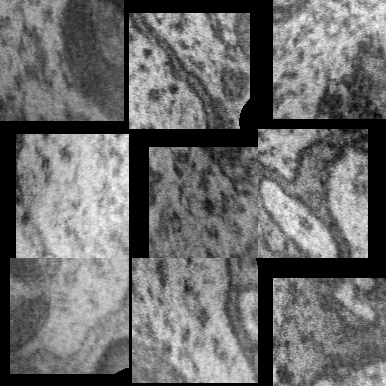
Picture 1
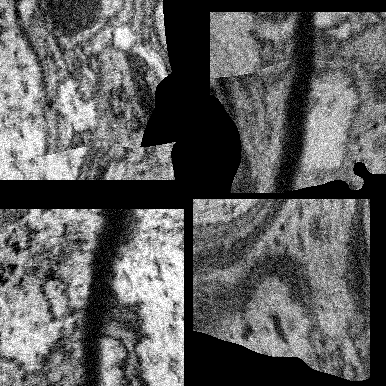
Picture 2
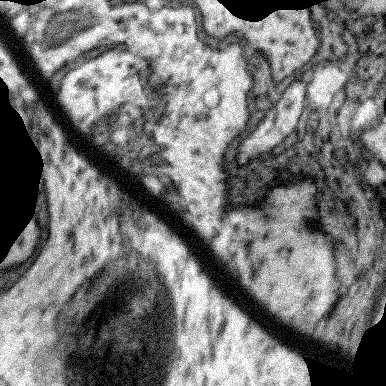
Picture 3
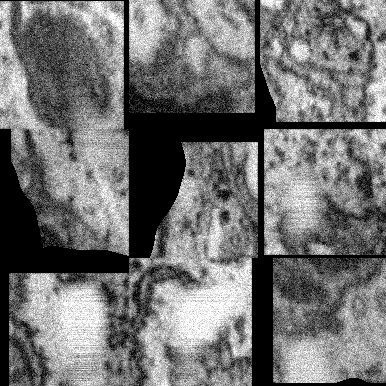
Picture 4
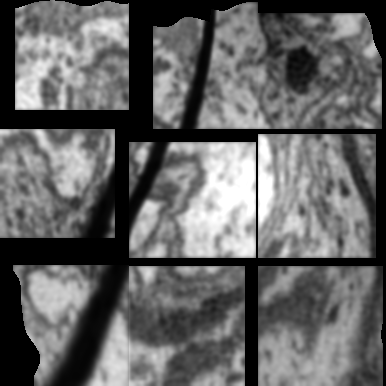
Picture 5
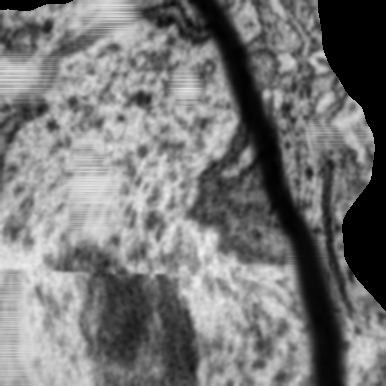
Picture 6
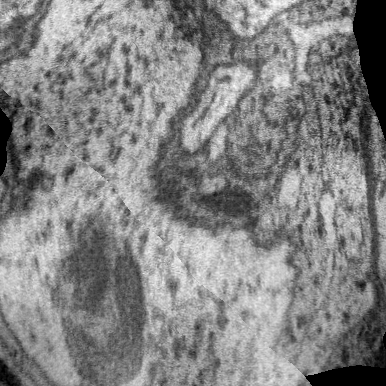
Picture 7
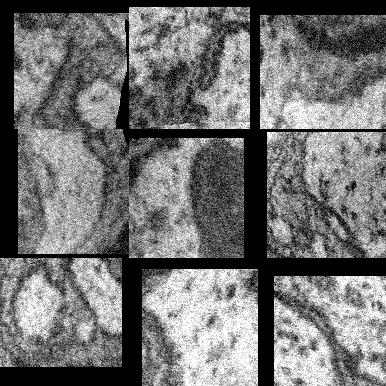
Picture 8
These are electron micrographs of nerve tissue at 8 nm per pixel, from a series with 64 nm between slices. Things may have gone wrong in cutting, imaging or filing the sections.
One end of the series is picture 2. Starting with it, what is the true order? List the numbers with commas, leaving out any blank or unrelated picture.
2, 5, 4, 8, 7, 6, 1, 3

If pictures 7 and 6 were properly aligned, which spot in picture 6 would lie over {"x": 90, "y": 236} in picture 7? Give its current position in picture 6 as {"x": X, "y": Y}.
{"x": 119, "y": 279}

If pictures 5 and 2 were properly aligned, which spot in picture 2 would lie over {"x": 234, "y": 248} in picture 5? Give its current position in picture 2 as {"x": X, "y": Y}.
{"x": 51, "y": 170}

